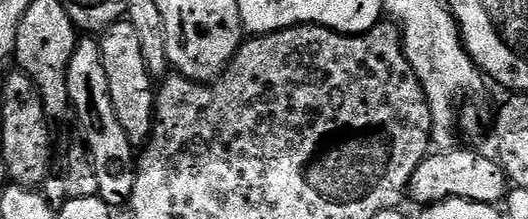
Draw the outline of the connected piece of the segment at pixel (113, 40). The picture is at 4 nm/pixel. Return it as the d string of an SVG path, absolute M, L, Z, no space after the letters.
M128 19L116 21L100 34L99 44L103 55L103 71L107 71L107 87L111 91L111 107L115 107L115 115L119 118L119 124L127 134L127 139L134 147L144 146L153 130L153 108L157 102L154 78L147 71L147 63L143 63L143 50L139 47L139 34L135 27L131 27Z

